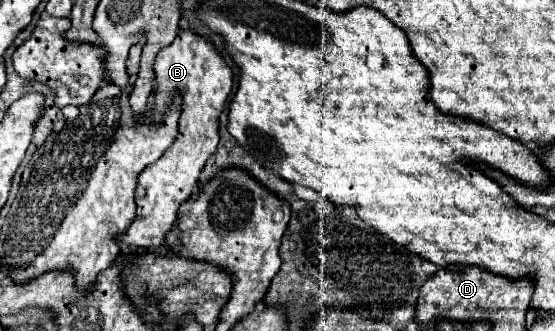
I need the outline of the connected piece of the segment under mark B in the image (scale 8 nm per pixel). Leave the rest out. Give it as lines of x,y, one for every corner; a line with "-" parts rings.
180,31
172,45
164,47
160,55
156,55
154,73
156,87
150,95
152,123
160,123
172,99
180,97
180,129
166,153
138,175
136,219
124,233
116,235
120,247
136,247
146,251
160,249
164,237
178,223
180,205
198,191
200,173
208,157
214,155
218,149
218,117
232,89
232,69
226,65
226,61
208,39
202,39
192,31

